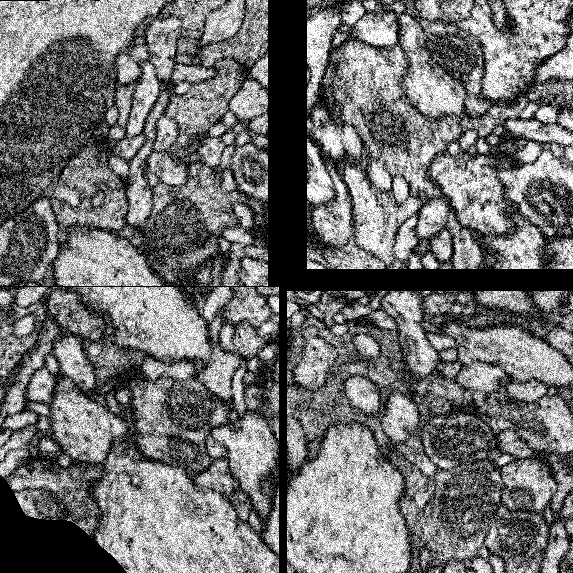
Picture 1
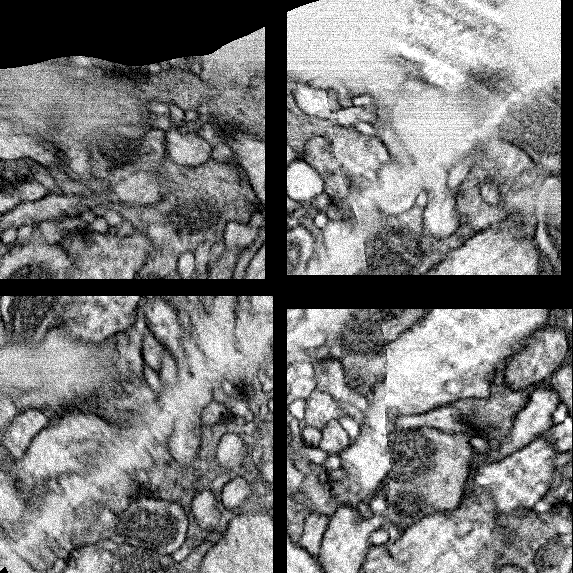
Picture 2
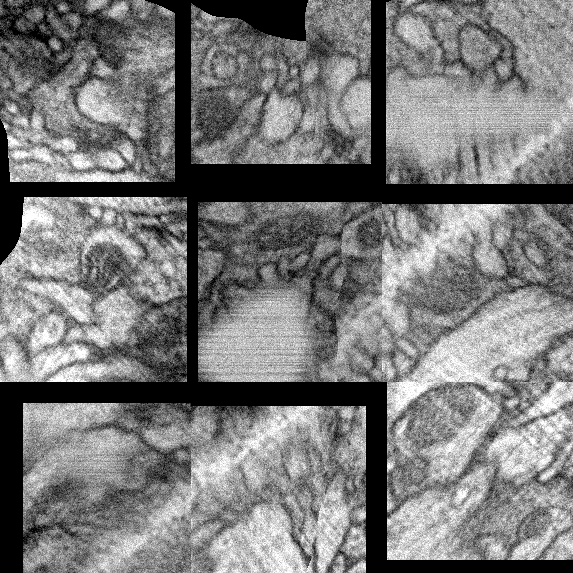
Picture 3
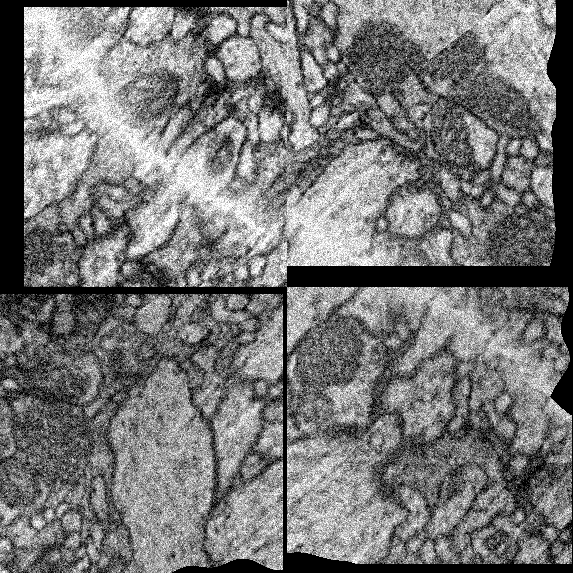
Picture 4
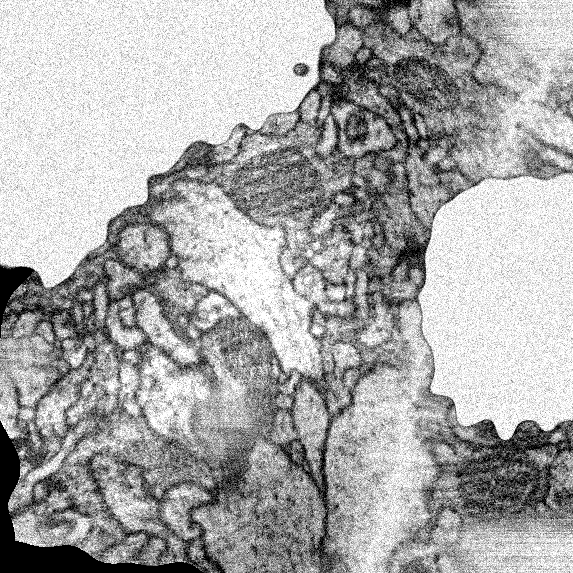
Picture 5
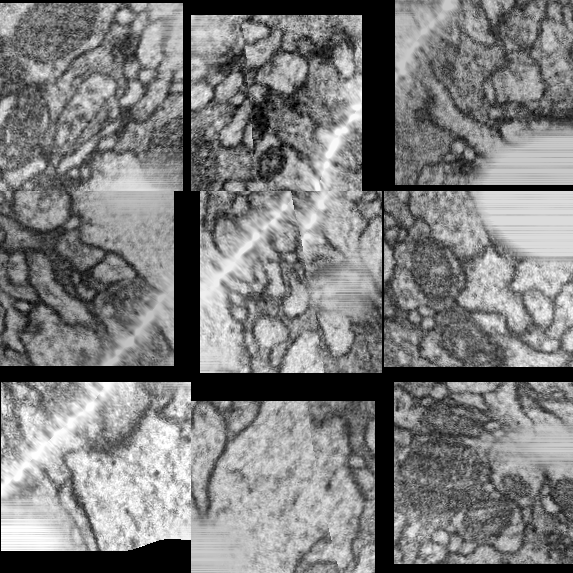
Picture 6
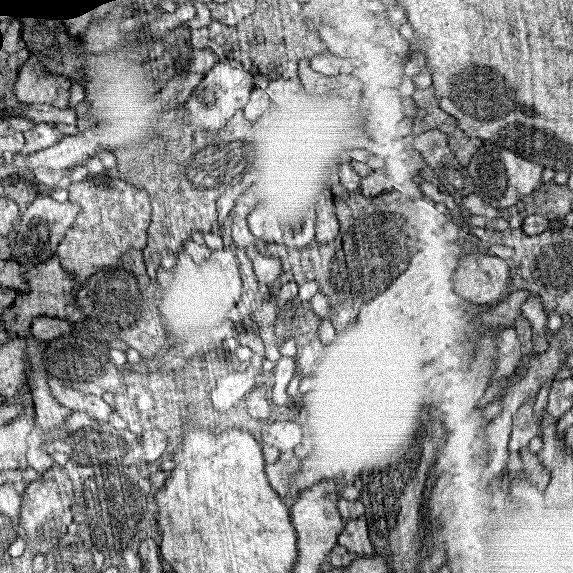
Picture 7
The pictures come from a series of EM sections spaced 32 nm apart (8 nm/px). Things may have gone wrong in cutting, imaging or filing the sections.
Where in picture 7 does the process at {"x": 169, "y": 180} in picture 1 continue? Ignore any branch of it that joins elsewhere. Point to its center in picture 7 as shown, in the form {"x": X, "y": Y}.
{"x": 379, "y": 183}

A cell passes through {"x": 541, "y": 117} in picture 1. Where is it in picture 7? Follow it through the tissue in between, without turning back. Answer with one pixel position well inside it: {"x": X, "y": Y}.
{"x": 36, "y": 140}

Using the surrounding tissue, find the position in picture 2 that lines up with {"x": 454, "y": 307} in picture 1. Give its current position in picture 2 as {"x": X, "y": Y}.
{"x": 128, "y": 401}

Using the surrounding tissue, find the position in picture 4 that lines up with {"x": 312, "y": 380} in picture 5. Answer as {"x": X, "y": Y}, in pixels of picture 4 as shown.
{"x": 236, "y": 387}

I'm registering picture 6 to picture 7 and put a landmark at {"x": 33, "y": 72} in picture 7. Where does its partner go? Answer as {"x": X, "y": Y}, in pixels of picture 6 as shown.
{"x": 525, "y": 69}

